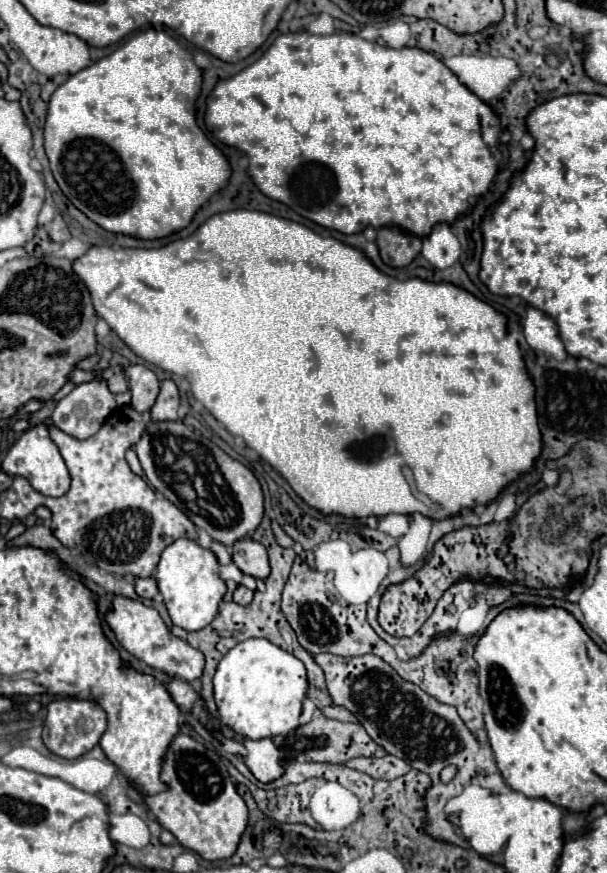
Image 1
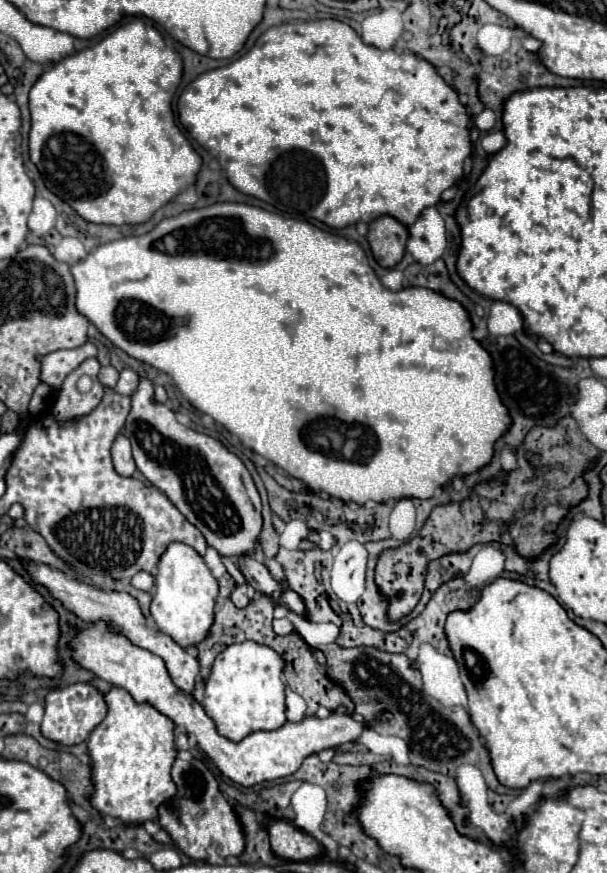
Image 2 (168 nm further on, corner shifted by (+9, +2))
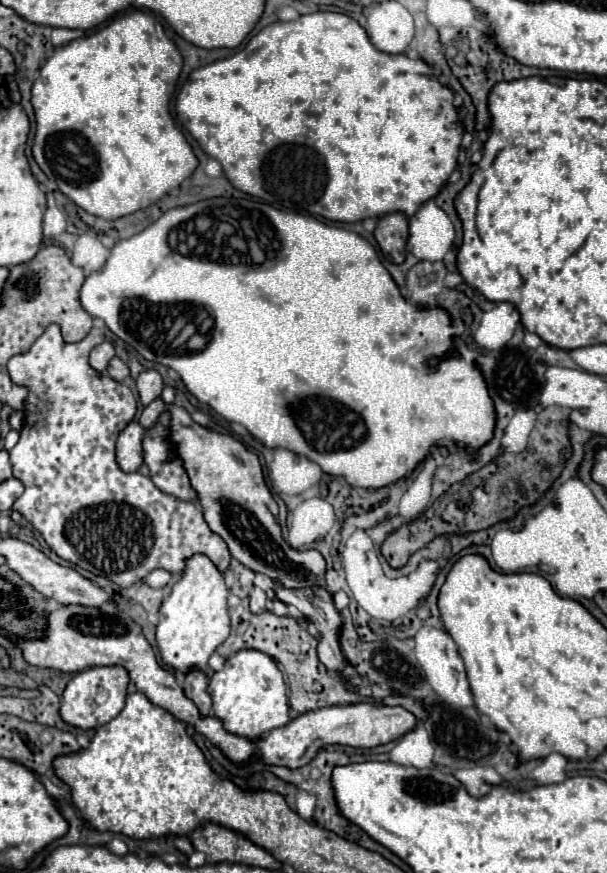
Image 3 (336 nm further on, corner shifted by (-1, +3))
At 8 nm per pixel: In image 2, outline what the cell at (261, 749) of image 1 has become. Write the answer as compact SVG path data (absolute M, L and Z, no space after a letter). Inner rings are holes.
M97 621L87 627L75 629L75 637L71 639L71 657L83 669L95 673L99 679L105 679L115 687L127 689L137 703L147 703L165 717L169 717L175 725L185 727L187 735L195 737L197 745L217 765L217 769L225 777L245 787L293 775L301 767L305 757L329 747L335 749L345 743L353 743L367 729L367 723L355 721L345 707L339 707L325 719L319 719L315 715L305 717L299 723L285 723L275 731L255 731L243 741L233 743L217 733L215 723L205 715L203 707L193 699L193 695L187 695L179 691L179 687L175 687L161 657L133 645L125 635L113 633L107 623Z

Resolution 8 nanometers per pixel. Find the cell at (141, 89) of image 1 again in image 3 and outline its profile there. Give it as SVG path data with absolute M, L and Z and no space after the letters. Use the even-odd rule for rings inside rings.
M135 10L131 14L115 18L107 28L103 28L91 36L83 36L83 38L69 42L63 48L55 48L55 52L45 60L45 64L41 68L41 76L35 80L33 90L31 90L31 94L33 94L31 102L33 102L35 118L37 118L37 130L35 130L35 142L33 142L35 162L49 176L49 180L53 180L59 186L59 190L65 196L69 196L79 208L83 208L85 212L99 216L103 220L117 220L121 216L149 208L151 204L159 202L163 196L167 196L173 188L179 188L181 182L187 180L199 166L199 160L193 154L185 134L175 126L173 116L169 112L169 100L175 92L175 84L177 84L177 78L183 68L183 58L181 58L177 46L165 34L161 24L158 21L155 23L155 20L156 18L151 16L151 12Z

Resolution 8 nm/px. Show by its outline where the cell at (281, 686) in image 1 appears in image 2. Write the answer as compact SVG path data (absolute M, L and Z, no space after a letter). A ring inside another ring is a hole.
M255 641L233 643L215 657L203 693L203 709L213 719L219 735L241 741L253 731L279 729L285 717L285 685L281 681L285 661L269 647Z

